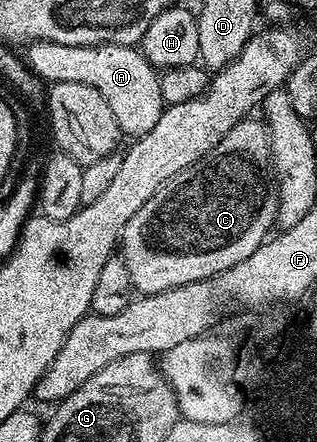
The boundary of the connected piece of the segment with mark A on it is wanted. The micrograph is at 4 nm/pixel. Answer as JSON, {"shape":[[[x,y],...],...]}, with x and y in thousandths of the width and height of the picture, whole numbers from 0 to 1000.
{"shape":[[[120,95],[91,102],[95,156],[136,186],[265,186],[290,204],[315,204],[388,301],[410,312],[467,303],[505,276],[514,249],[502,165],[454,131],[454,122],[404,100],[319,100],[315,104],[189,104],[189,95]]]}

